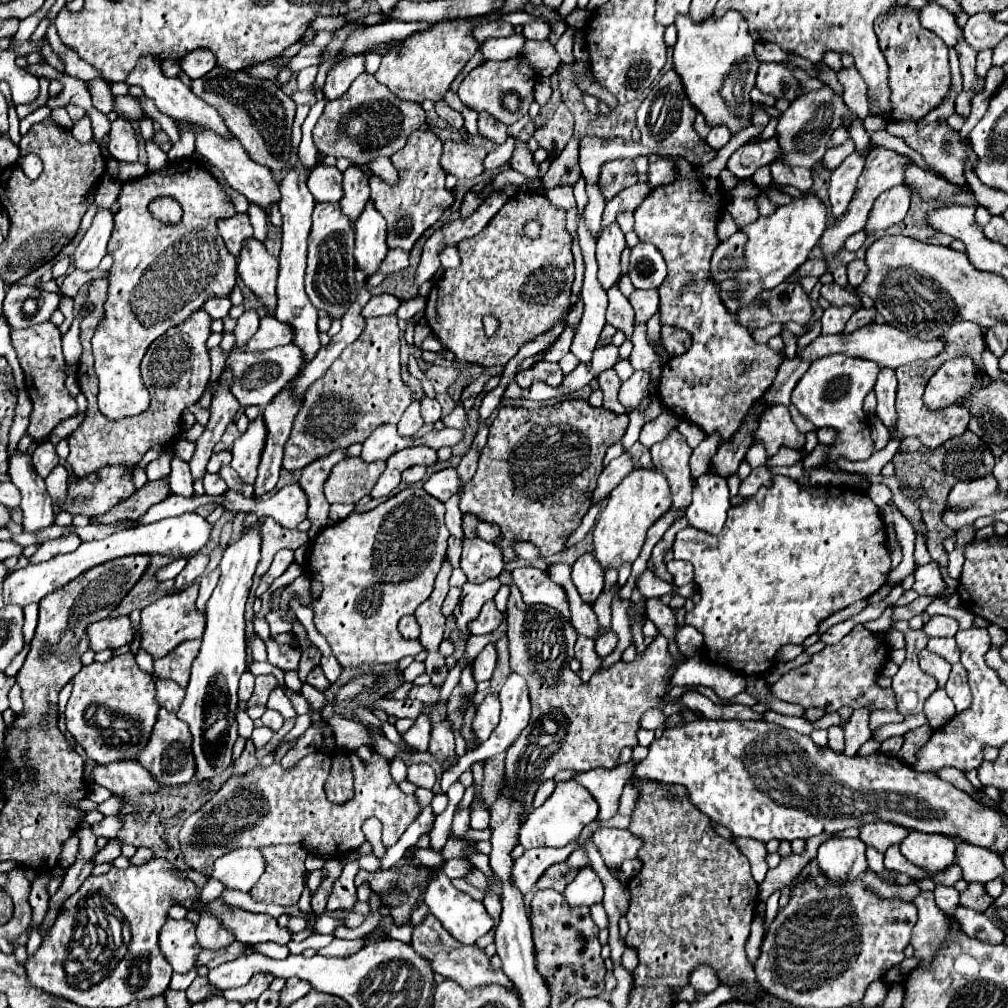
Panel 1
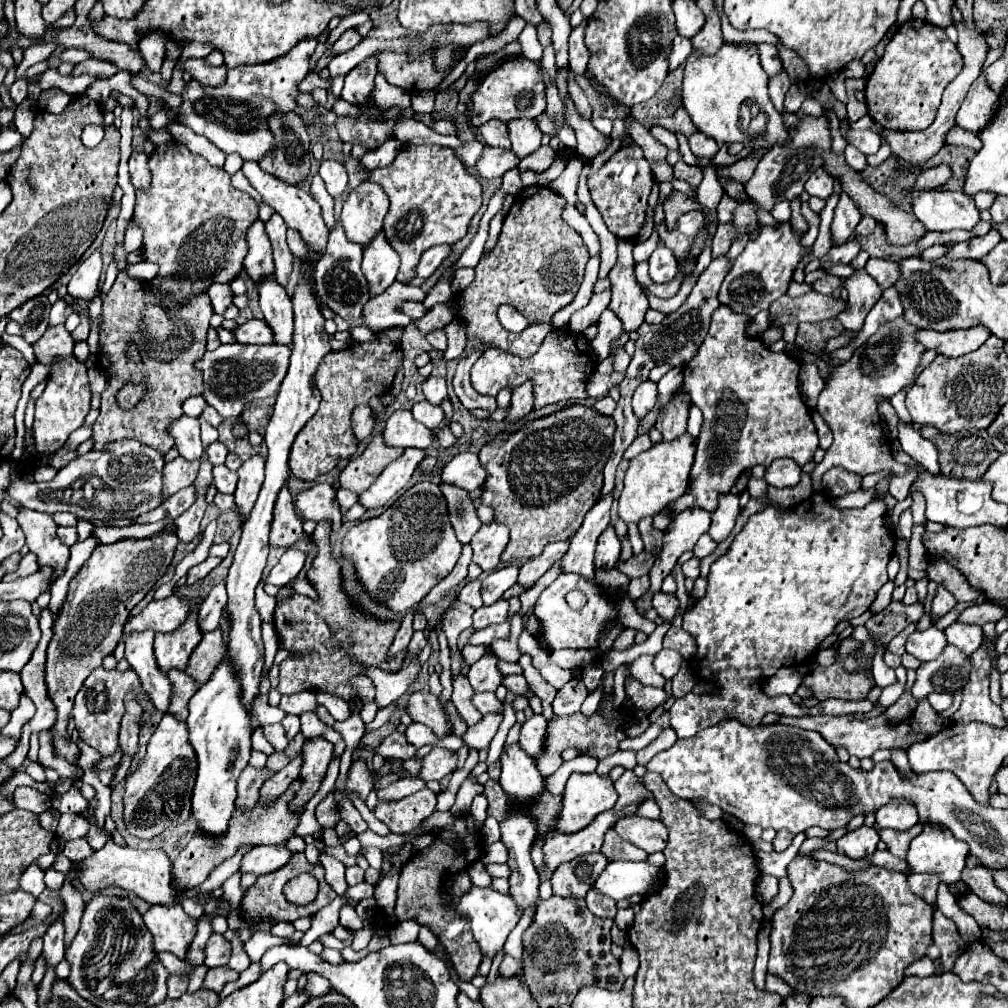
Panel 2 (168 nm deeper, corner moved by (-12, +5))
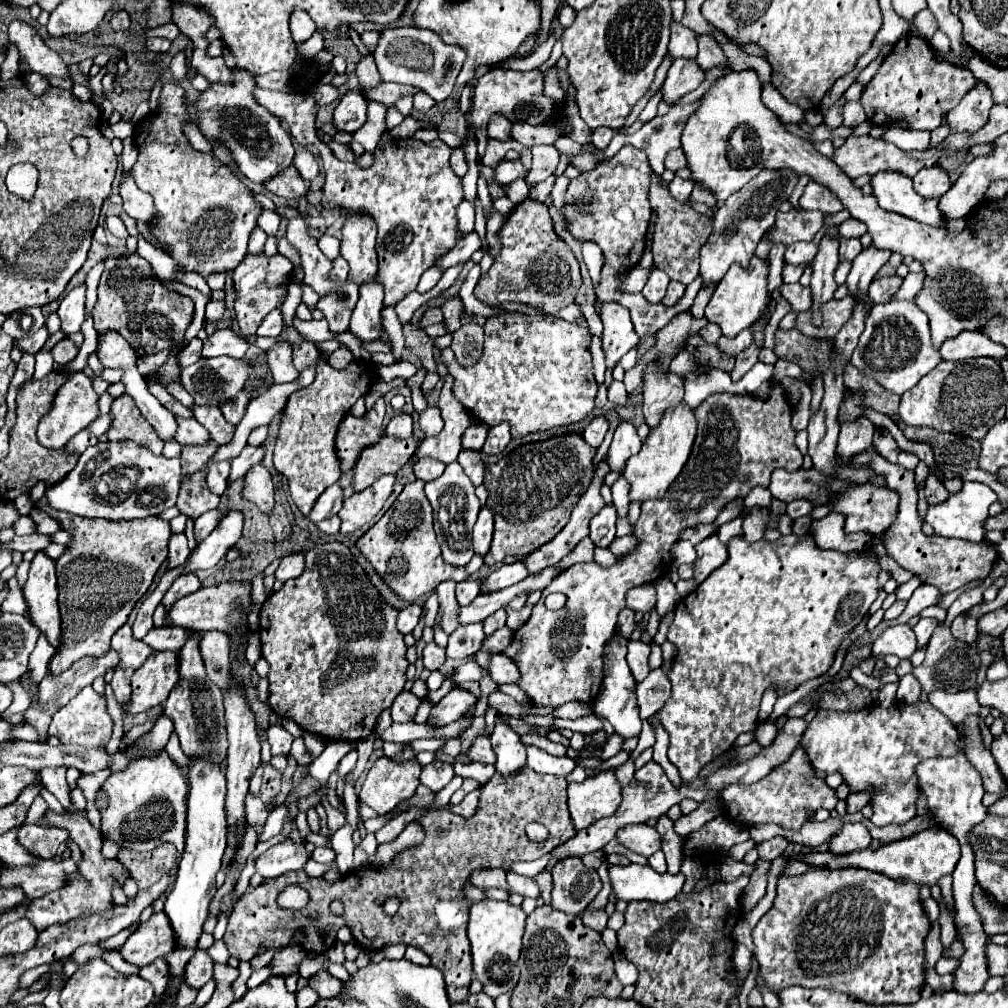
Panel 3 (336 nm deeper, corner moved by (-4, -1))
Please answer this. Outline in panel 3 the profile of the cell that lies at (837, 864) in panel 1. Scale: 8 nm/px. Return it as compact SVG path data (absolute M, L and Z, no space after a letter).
M843 824L841 830L837 830L829 840L829 850L833 854L849 854L863 850L871 844L871 834L863 824Z

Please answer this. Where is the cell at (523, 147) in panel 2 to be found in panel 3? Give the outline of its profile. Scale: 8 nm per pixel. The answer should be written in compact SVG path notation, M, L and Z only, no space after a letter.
M493 114L489 122L489 138L497 140L511 140L511 122L503 114Z

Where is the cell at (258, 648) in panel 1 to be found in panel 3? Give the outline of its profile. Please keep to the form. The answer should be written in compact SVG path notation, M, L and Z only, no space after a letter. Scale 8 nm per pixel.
M295 552L295 554L287 554L285 558L281 558L275 576L277 580L287 582L291 578L299 578L303 570L305 570L305 556L301 552Z

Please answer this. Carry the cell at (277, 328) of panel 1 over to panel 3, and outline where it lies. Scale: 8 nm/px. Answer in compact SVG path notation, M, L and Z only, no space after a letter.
M215 330L215 334L207 336L201 348L203 358L213 356L231 356L231 358L243 358L249 344L237 336L233 330Z

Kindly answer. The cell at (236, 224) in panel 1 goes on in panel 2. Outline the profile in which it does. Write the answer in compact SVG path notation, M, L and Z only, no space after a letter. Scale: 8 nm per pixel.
M259 218L251 224L251 230L247 230L247 244L249 244L249 252L245 256L245 270L255 282L259 282L265 274L271 274L275 270L271 244L265 226Z

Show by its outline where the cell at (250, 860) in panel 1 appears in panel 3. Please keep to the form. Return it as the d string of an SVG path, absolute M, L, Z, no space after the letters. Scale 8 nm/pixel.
M291 838L271 846L255 862L255 868L265 878L277 878L287 872L303 870L309 860L305 844L295 844Z

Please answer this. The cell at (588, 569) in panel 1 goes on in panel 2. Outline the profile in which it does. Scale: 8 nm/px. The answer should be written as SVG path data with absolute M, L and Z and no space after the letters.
M609 526L597 542L597 550L595 550L595 566L601 570L611 570L615 568L617 560L619 560L619 552L621 552L621 542L613 530L613 526Z

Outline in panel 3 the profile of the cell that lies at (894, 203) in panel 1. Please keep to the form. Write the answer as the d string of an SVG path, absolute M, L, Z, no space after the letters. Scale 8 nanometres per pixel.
M937 166L919 170L917 176L913 178L913 184L915 184L915 192L923 198L939 198L951 188L949 174Z

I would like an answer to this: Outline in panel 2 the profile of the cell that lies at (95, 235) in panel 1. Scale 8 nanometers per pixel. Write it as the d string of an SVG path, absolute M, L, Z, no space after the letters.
M97 248L87 260L81 262L79 270L73 274L71 282L67 284L67 290L71 296L79 296L83 300L89 300L95 290L97 290L97 282L101 276L101 268L103 268L103 260L101 260L101 248Z

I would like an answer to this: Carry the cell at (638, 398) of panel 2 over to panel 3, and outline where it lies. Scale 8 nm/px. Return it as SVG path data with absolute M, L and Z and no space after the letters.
M621 422L615 430L613 442L607 452L607 464L611 472L623 472L627 458L635 456L641 448L641 438L637 436L637 428L631 422Z

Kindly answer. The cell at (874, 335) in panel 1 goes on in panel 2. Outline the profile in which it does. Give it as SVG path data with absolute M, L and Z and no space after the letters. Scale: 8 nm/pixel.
M967 328L967 330L949 330L949 332L937 332L937 330L919 330L915 332L915 340L923 344L923 348L931 348L937 354L943 354L947 358L957 358L967 352L977 350L989 336L987 328Z

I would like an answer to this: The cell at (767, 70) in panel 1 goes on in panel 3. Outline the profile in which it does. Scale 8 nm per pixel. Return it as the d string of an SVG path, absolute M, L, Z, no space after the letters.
M707 34L697 36L699 42L699 54L697 54L697 64L701 70L709 70L713 66L723 66L727 68L727 60L721 52L721 46Z

